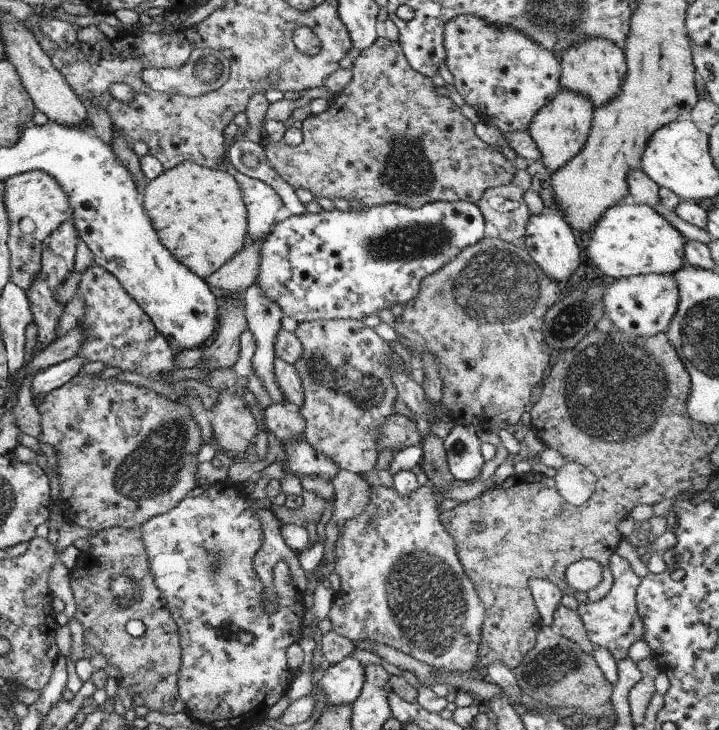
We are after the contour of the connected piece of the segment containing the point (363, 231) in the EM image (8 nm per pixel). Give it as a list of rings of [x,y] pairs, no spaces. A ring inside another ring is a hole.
[[[436,201],[426,203],[420,208],[408,208],[402,204],[380,204],[370,208],[361,208],[354,211],[351,208],[348,211],[341,211],[334,208],[333,210],[320,210],[316,214],[304,213],[300,216],[292,215],[286,220],[278,222],[272,227],[272,232],[263,240],[262,250],[260,250],[260,264],[255,283],[264,290],[268,300],[276,302],[282,310],[283,316],[290,316],[296,322],[315,321],[318,319],[356,319],[363,321],[366,316],[378,316],[378,313],[384,309],[390,309],[393,305],[400,304],[406,306],[410,300],[416,300],[420,294],[420,284],[423,283],[426,276],[438,272],[444,268],[445,264],[452,262],[456,256],[460,256],[460,251],[468,246],[474,246],[484,238],[485,220],[477,204],[468,201],[444,202]]]

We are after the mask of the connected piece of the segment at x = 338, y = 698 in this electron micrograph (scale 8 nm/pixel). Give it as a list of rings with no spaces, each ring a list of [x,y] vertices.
[[[351,656],[336,666],[325,667],[319,686],[326,694],[327,706],[353,703],[362,692],[365,674],[365,667]]]

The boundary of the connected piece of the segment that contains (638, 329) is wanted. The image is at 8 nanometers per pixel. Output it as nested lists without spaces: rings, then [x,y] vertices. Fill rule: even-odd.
[[[652,273],[606,280],[606,294],[602,296],[606,317],[614,324],[615,331],[648,338],[666,333],[676,310],[678,310],[678,282],[673,274]]]

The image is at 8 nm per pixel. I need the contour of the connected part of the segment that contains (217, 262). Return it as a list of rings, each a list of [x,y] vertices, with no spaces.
[[[186,161],[149,181],[142,193],[162,246],[196,276],[206,278],[216,272],[245,245],[246,205],[238,182],[225,168],[204,168]]]

